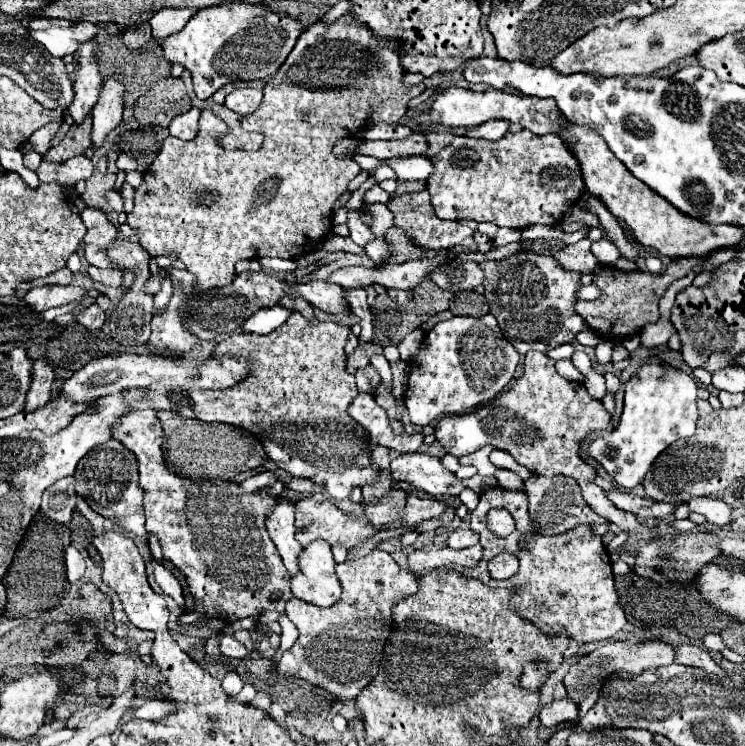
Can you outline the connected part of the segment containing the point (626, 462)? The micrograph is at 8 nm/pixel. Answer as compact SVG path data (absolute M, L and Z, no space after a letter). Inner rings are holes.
M644 364L626 382L624 412L618 428L612 434L600 434L588 448L590 456L598 460L620 488L632 490L638 486L652 460L678 438L688 438L696 430L696 382L678 368L664 368L662 364Z

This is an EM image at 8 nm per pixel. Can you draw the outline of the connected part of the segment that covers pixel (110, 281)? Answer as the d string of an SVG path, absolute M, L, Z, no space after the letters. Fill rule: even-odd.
M88 266L88 276L92 278L92 282L98 282L98 284L104 284L104 286L114 286L118 288L122 278L124 278L124 272L122 270L114 270L114 268L96 268L96 266Z

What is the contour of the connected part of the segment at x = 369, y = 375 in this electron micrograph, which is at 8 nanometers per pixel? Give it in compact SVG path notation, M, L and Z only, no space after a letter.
M366 366L357 370L356 382L357 388L360 392L366 392L366 394L376 394L378 386L380 386L380 374L372 368L372 366Z

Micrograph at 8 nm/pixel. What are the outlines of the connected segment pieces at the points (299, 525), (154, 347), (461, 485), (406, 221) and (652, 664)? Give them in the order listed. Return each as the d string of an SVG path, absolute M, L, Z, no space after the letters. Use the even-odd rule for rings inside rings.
M310 494L296 502L296 540L304 546L312 540L328 540L330 544L344 544L346 548L358 546L364 540L376 536L378 530L372 524L364 524L356 514L344 514L338 506L334 506L326 496L322 494Z
M174 292L170 306L166 308L168 312L152 318L152 322L150 322L152 334L150 334L150 340L148 340L148 348L152 352L166 354L166 356L186 354L198 342L196 336L190 336L190 332L184 332L184 326L180 324L178 306L182 304L182 300L184 300L184 294Z
M424 452L398 456L390 462L390 474L392 480L408 482L432 496L458 496L466 486L480 494L484 492L484 486L498 484L492 476L474 476L470 480L458 480L442 466L440 458L434 458Z
M426 190L396 196L388 202L388 208L394 214L394 226L404 230L404 234L410 236L410 240L424 250L448 250L448 248L454 248L454 246L464 246L466 250L470 250L470 246L474 246L474 238L472 238L474 230L460 226L458 222L440 220L434 214L434 208L430 204L430 194Z
M650 638L650 640L644 640L638 644L638 648L632 648L632 646L624 646L620 644L618 640L612 640L612 642L606 642L602 644L600 648L596 648L594 652L582 656L576 664L570 666L568 674L564 676L564 686L566 686L566 692L568 692L568 698L572 702L576 702L578 706L578 718L582 718L596 702L598 702L598 696L600 696L600 688L602 688L602 680L608 678L610 674L618 672L618 670L626 670L630 674L640 674L648 668L656 668L656 666L668 666L672 664L676 658L676 650L672 644L660 640L660 638Z

